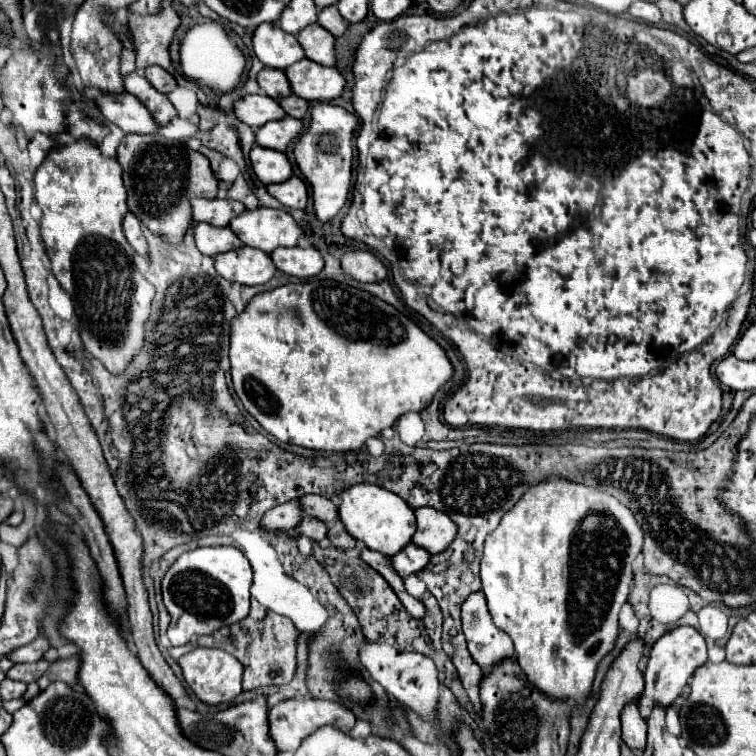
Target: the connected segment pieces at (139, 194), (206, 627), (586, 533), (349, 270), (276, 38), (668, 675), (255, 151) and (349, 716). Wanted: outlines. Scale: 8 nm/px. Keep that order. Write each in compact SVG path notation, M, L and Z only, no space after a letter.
M126 134L118 146L118 162L128 190L128 210L134 212L154 236L172 246L182 242L192 224L190 198L212 200L218 194L218 180L208 158L160 134Z
M204 546L184 552L162 580L164 606L172 616L168 640L172 646L184 646L192 636L212 634L220 626L240 622L250 612L252 570L242 550L232 546Z
M546 478L546 482L532 486L520 498L520 502L516 502L502 516L502 522L498 524L498 528L492 530L492 534L488 534L488 538L484 542L482 562L480 562L482 592L488 600L488 610L492 612L494 624L512 638L514 650L516 650L516 660L518 660L520 668L526 672L528 680L538 690L548 694L550 698L570 698L574 702L582 702L588 696L598 662L602 660L604 654L608 654L614 648L614 642L618 636L618 612L620 612L622 604L628 600L630 584L634 578L632 562L636 560L636 556L642 550L642 538L644 538L644 534L642 534L642 528L638 526L638 520L634 518L632 510L628 510L626 506L622 506L622 502L618 502L618 498L614 498L612 494L606 494L604 490L600 490L596 486L574 484L568 478Z
M350 250L342 256L342 270L358 282L386 280L386 266L370 250Z
M260 24L254 30L254 54L258 60L268 68L280 68L286 70L294 62L304 58L302 46L296 36L284 34L284 30L278 28L278 24Z
M676 626L672 630L668 630L664 636L660 636L656 640L656 644L650 650L650 658L648 658L648 666L644 672L644 694L640 698L640 706L648 706L652 708L654 704L660 706L672 706L674 698L678 698L682 694L682 688L688 684L688 678L694 674L694 670L698 666L704 666L708 662L708 646L704 636L692 628L692 626Z
M254 146L250 152L250 162L256 176L264 184L284 182L286 178L292 176L292 164L284 152L276 152L264 146Z
M294 698L294 700L284 700L268 710L268 722L270 722L270 736L276 744L276 750L282 752L294 752L300 742L312 734L320 726L334 726L338 730L350 732L356 724L356 716L350 708L346 708L342 702L336 700L314 700L314 698Z

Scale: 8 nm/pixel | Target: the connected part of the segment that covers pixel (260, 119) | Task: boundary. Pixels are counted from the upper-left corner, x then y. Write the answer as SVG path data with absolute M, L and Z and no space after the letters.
M252 94L238 98L234 102L234 112L242 122L252 128L260 128L270 120L280 120L286 116L282 106L278 106L278 100L270 98L268 94Z

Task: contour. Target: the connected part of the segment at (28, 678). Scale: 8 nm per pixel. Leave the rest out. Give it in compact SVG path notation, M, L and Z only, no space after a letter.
M44 658L42 660L38 660L38 662L34 662L34 664L16 664L16 666L12 666L8 672L6 672L6 676L10 678L10 680L18 680L18 682L26 682L26 684L30 684L30 682L36 682L44 672L46 672L46 668L50 666L50 662L46 662Z

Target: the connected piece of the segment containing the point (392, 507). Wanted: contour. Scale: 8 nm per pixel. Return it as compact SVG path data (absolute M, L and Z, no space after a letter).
M356 484L344 490L338 512L340 512L340 520L344 522L352 538L362 540L370 550L376 550L384 556L398 554L402 546L412 542L416 530L414 510L406 506L406 502L398 498L394 492L388 492L386 488L376 484Z

